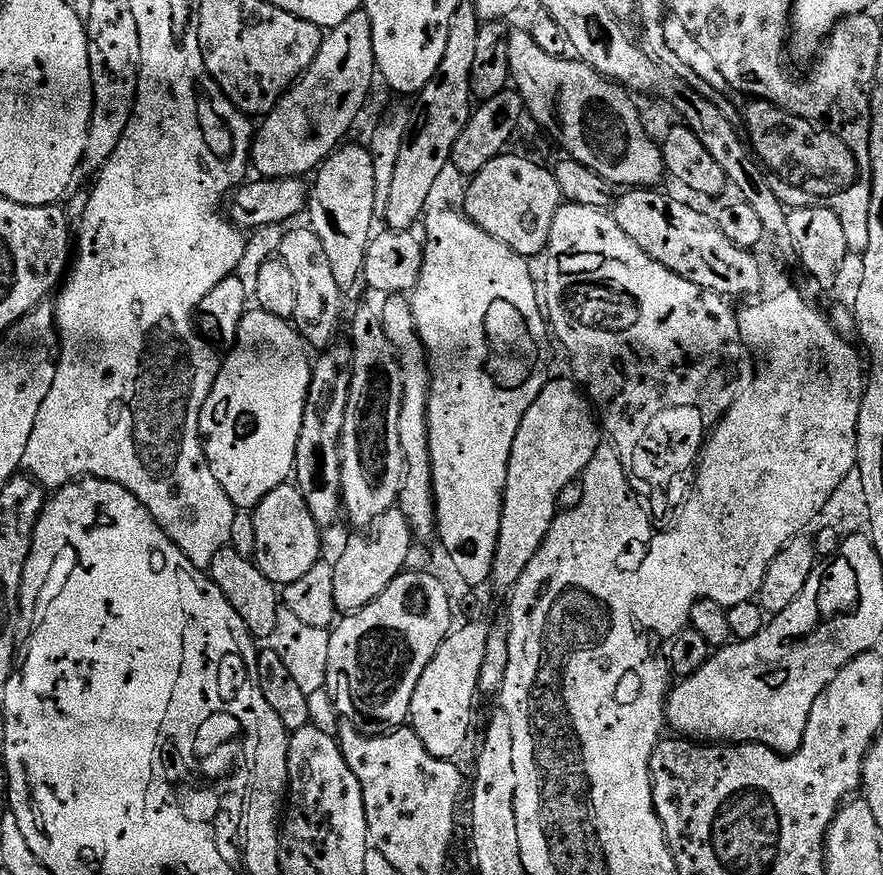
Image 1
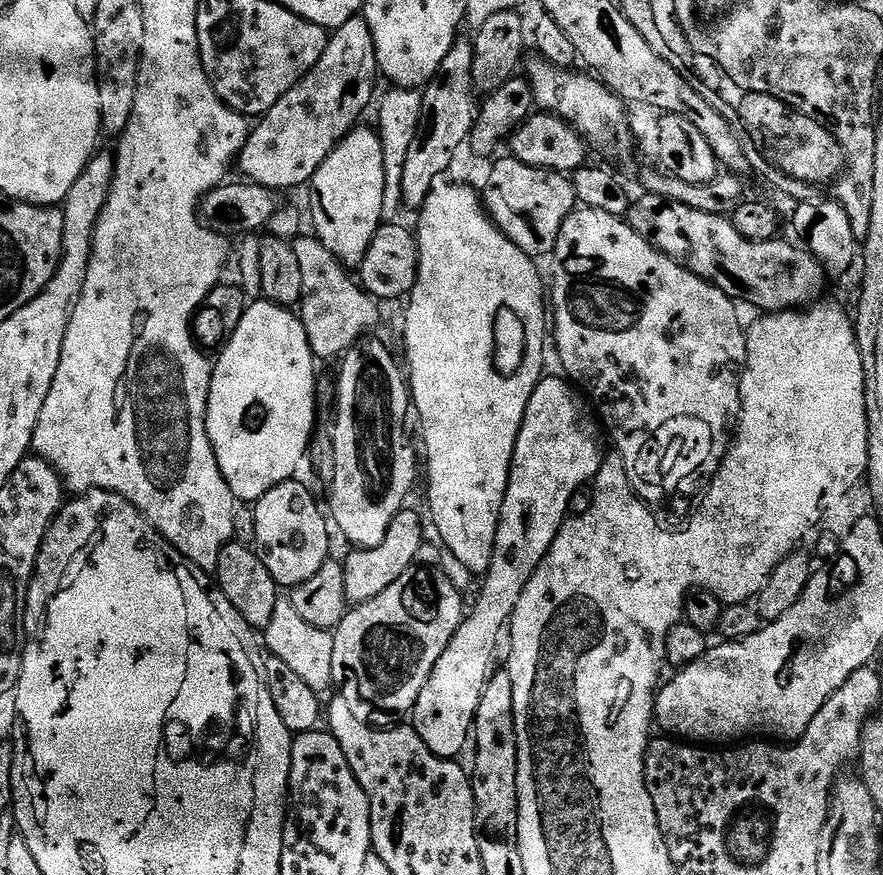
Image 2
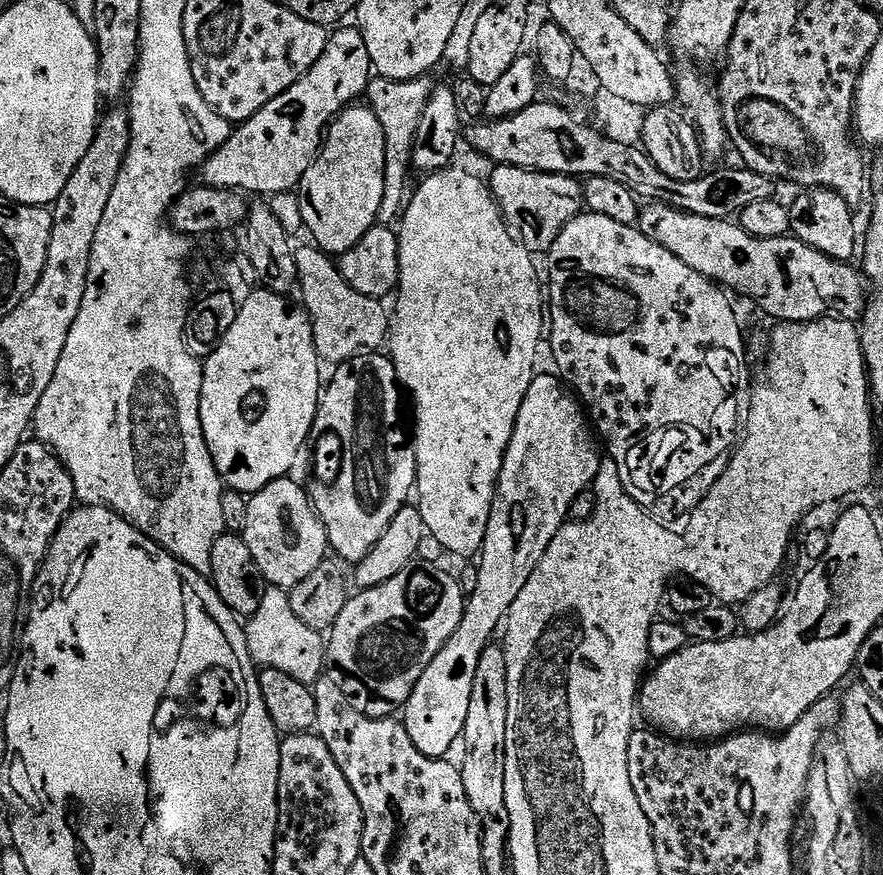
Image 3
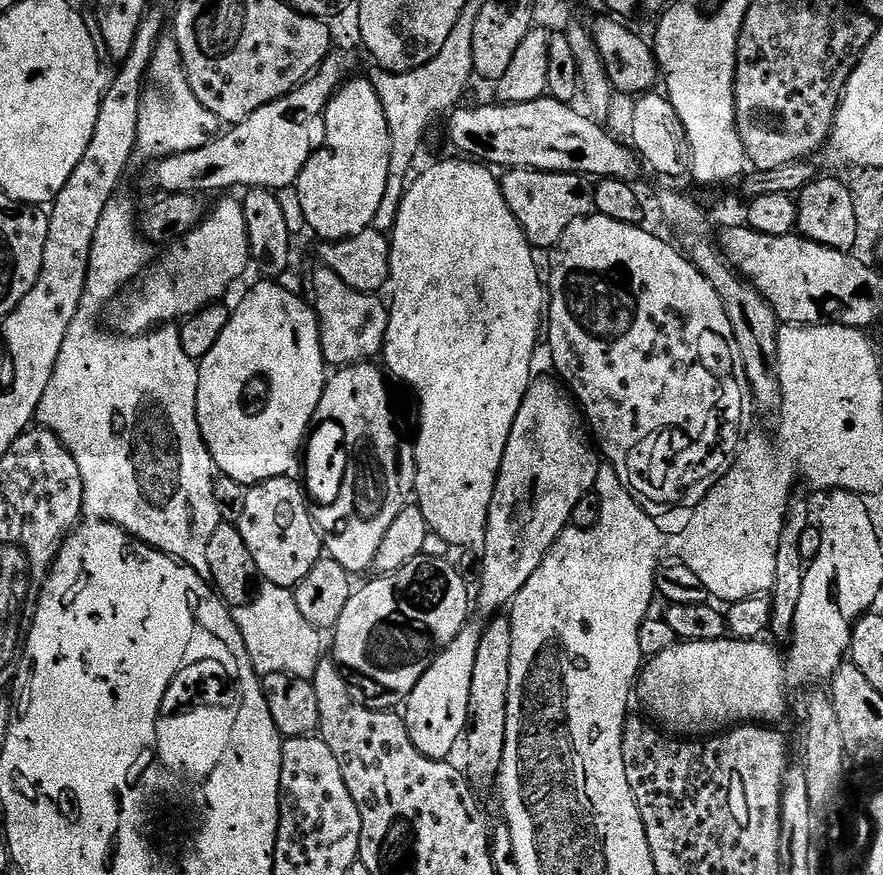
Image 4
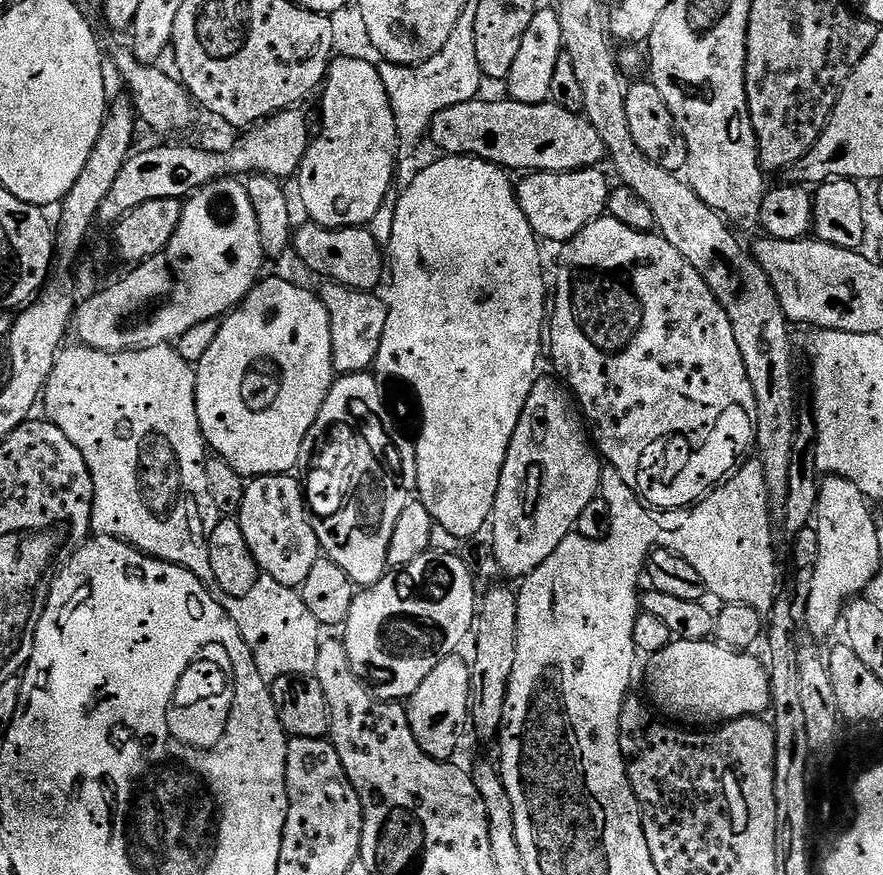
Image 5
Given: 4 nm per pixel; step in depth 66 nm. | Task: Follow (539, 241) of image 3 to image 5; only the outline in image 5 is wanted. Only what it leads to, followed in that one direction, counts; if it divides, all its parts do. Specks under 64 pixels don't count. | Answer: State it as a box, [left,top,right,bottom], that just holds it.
[515,167,610,246]

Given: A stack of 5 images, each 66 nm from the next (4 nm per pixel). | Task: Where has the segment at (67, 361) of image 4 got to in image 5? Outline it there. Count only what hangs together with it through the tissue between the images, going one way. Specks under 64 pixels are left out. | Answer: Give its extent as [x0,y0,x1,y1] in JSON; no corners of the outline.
[42,342,222,582]

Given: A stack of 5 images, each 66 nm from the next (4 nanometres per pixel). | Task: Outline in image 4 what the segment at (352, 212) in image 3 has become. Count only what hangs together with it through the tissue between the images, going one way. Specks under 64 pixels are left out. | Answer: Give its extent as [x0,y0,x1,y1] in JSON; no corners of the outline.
[295,78,390,241]

